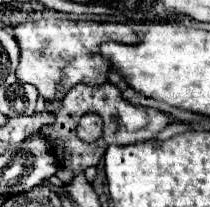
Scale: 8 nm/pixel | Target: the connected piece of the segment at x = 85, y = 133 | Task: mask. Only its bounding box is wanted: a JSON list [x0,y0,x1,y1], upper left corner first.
[77,114,103,142]

